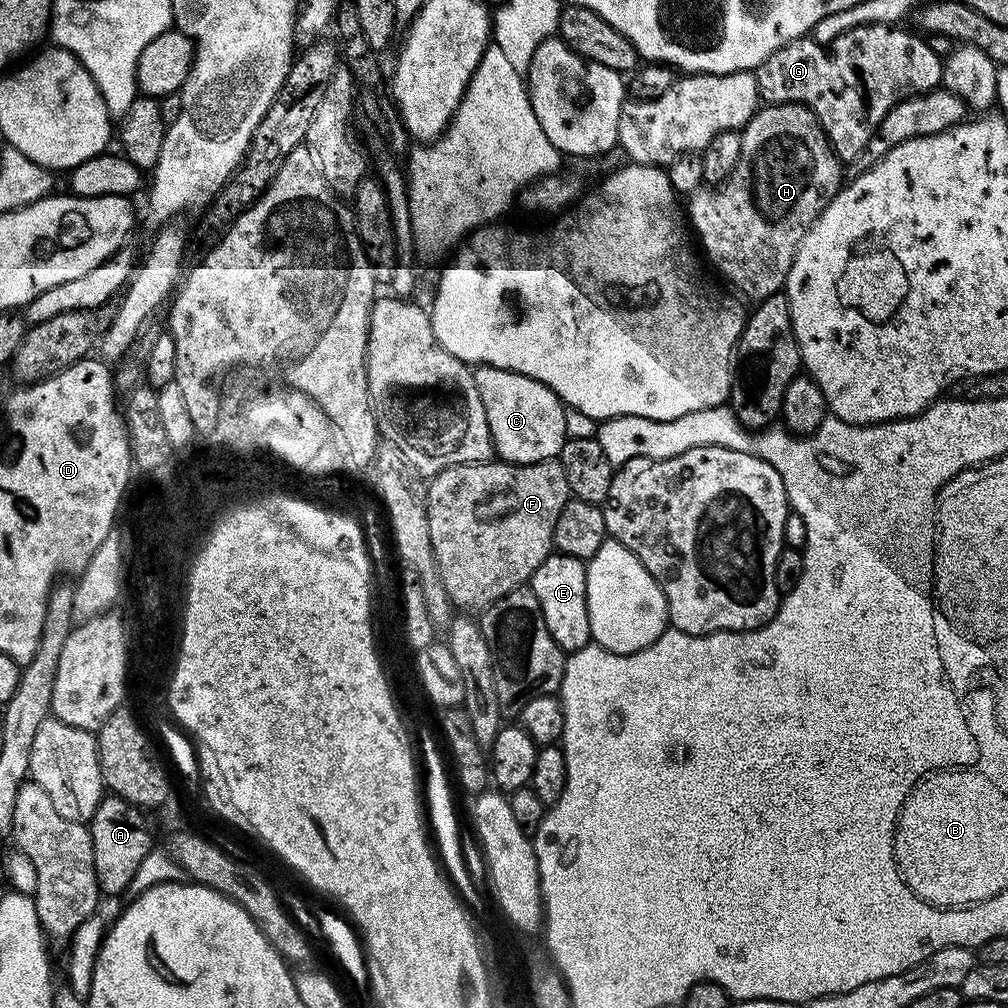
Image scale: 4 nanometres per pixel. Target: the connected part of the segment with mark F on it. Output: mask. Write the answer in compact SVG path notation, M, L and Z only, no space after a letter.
M559 459L543 460L537 464L455 464L431 477L427 491L426 515L437 570L445 584L446 594L460 610L486 609L498 598L531 581L534 570L542 566L547 556L553 555L554 526L558 514L562 514L570 499L566 470L562 470Z

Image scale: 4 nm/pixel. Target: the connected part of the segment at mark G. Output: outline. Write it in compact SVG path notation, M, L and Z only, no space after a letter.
M863 24L854 30L846 30L846 34L834 38L834 42L830 42L829 44L819 44L817 40L811 38L801 38L799 40L792 40L788 44L783 44L778 50L774 50L774 54L770 54L766 57L766 59L754 70L761 101L763 101L765 105L805 104L805 106L818 118L818 122L822 126L822 130L826 134L830 146L835 150L841 161L850 162L854 158L858 158L858 154L862 154L866 142L870 142L870 138L878 130L878 122L882 122L882 118L886 118L886 114L890 114L890 110L898 102L902 102L911 96L917 96L923 92L929 92L930 90L939 88L942 84L944 61L941 56L934 54L934 50L930 50L927 39L925 39L923 35L917 34L915 31L913 31L914 33L907 32L906 29L900 27L904 26L893 26L890 24Z

